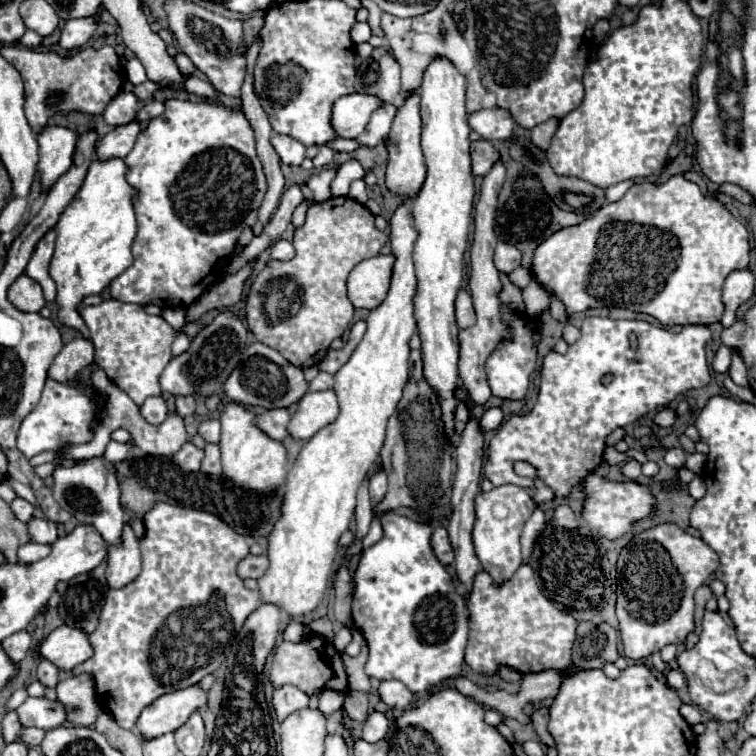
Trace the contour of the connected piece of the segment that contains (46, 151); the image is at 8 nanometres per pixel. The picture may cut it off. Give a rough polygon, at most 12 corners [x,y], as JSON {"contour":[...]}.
{"contour":[[46,125],[38,133],[38,171],[52,187],[70,169],[78,133]]}

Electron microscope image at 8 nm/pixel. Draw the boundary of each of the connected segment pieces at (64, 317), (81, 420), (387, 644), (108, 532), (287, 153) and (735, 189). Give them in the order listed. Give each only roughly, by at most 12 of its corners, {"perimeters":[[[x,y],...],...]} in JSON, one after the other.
{"perimeters":[[[122,159],[92,161],[56,223],[56,317],[132,265]],[[46,379],[20,425],[30,459],[90,443],[96,393]],[[392,511],[362,551],[366,673],[412,693],[460,675],[468,611],[432,527]],[[104,457],[62,461],[52,493],[108,545],[126,515]],[[274,133],[272,145],[284,165],[304,161],[306,147],[288,135]],[[724,183],[722,191],[738,199],[740,203],[750,205],[753,198],[742,187]]]}

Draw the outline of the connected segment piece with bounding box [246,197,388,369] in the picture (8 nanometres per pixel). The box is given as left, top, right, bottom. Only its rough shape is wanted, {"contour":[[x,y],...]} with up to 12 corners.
{"contour":[[350,197],[308,207],[246,321],[304,369],[350,329],[346,279],[388,235]]}

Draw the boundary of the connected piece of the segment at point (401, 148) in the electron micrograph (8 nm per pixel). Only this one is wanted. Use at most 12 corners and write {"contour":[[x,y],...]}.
{"contour":[[420,95],[398,109],[386,187],[414,199],[426,179]]}

